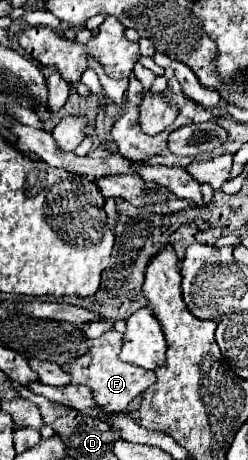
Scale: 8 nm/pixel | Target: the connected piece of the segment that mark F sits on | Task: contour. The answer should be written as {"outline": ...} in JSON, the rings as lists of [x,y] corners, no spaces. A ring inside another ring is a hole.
{"outline":[[[111,330],[111,332],[103,334],[103,336],[97,338],[97,340],[89,340],[91,350],[89,350],[85,356],[81,356],[81,358],[77,358],[77,360],[73,360],[73,362],[69,362],[69,364],[63,366],[63,370],[65,370],[67,374],[71,374],[71,378],[73,378],[71,382],[73,382],[73,384],[89,386],[89,388],[93,390],[95,402],[97,402],[103,410],[115,412],[115,414],[125,412],[125,408],[157,380],[157,378],[155,378],[155,372],[143,370],[143,368],[139,368],[139,366],[121,362],[121,358],[119,358],[121,338],[123,338],[123,336],[121,336],[119,332]]]}

